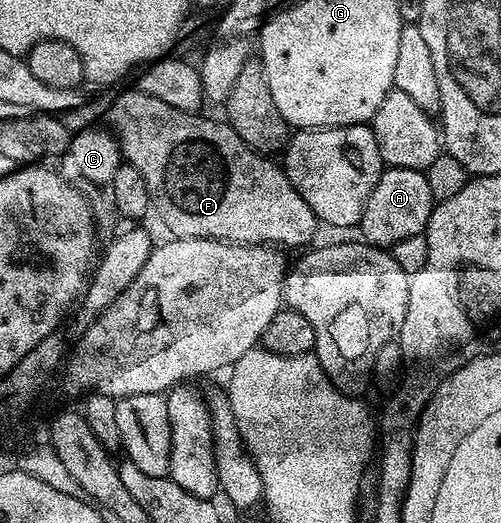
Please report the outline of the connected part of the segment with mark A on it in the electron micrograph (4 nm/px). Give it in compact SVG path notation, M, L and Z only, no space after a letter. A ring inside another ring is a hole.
M385 167L364 203L358 232L364 235L361 237L367 243L391 250L395 244L402 242L402 238L414 238L427 229L433 207L430 182L426 182L423 171Z

